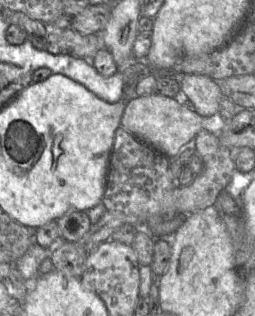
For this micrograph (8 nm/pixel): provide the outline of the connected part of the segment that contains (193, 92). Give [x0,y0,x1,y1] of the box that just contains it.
[180,75,223,118]

